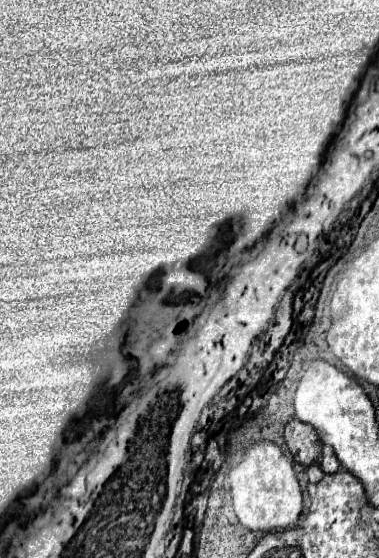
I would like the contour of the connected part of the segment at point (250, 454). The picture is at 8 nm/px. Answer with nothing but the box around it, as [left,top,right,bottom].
[228,442,302,534]

